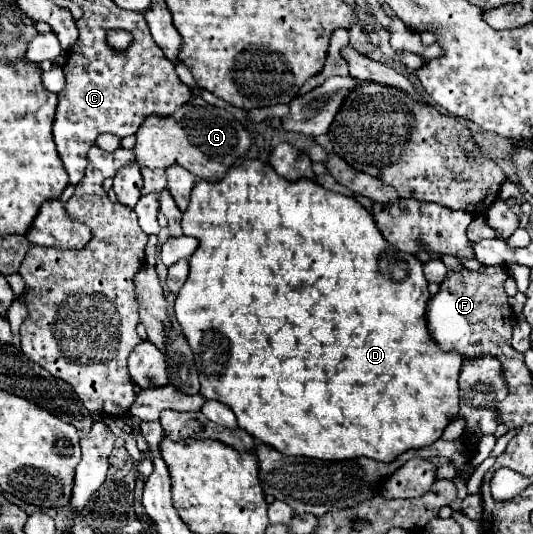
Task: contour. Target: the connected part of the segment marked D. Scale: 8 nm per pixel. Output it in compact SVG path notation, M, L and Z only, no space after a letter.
M248 159L244 165L240 167L232 167L226 177L222 181L198 181L194 191L192 191L192 199L190 199L190 205L188 209L184 211L184 219L182 219L182 231L184 235L190 235L190 237L196 237L200 241L200 247L198 251L194 253L194 257L190 257L190 275L188 275L188 281L184 283L184 289L178 293L176 297L176 305L174 305L174 311L176 311L176 319L182 327L182 333L186 335L190 347L192 347L192 353L194 353L194 365L196 365L196 371L200 375L200 393L204 399L214 399L214 401L220 401L224 405L228 405L234 415L236 415L236 421L238 421L238 427L242 427L244 431L248 431L252 437L256 437L258 441L278 449L280 453L284 455L302 455L302 457L312 457L312 459L326 459L326 461L346 461L346 459L352 459L352 457L370 457L374 461L382 461L382 463L390 463L394 457L410 451L410 449L422 449L422 447L428 447L432 445L434 441L440 439L444 427L458 415L458 373L460 373L460 353L458 351L442 351L438 347L438 343L430 337L428 333L428 325L426 325L426 305L428 305L428 299L430 299L430 293L428 293L428 281L424 279L424 273L422 273L422 263L414 257L414 255L408 255L408 253L400 253L398 249L394 249L390 243L386 243L386 239L382 237L382 233L378 231L374 219L370 217L370 213L358 205L352 197L342 197L340 193L334 193L334 191L328 191L320 185L316 185L312 179L302 179L302 181L286 181L284 177L280 177L278 173L274 173L274 169L270 165L262 165L260 161L256 159Z

